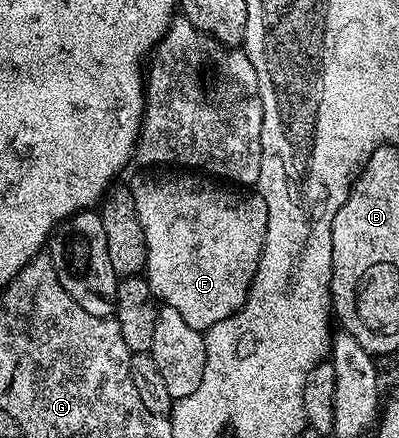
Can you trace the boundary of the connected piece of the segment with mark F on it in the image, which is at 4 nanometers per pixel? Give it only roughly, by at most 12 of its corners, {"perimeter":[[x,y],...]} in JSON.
{"perimeter":[[186,170],[132,188],[159,305],[242,309],[268,206]]}

